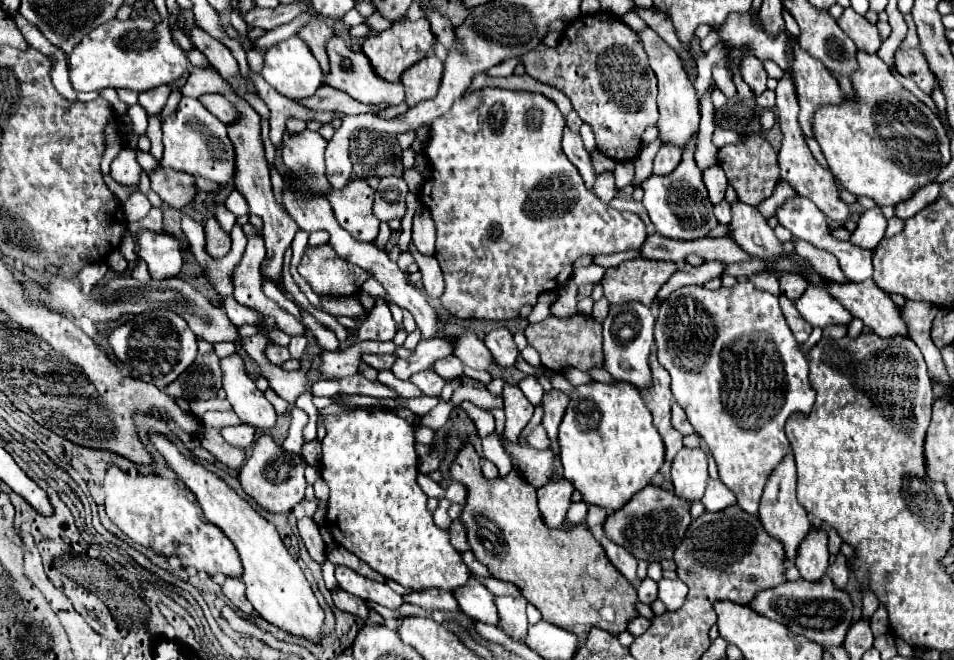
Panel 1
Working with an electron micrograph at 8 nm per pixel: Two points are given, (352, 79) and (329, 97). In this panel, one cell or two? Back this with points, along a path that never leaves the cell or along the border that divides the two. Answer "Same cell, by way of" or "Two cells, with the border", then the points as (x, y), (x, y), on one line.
Two cells, with the border (322, 85), (329, 85), (339, 89), (363, 104), (386, 104), (386, 107)

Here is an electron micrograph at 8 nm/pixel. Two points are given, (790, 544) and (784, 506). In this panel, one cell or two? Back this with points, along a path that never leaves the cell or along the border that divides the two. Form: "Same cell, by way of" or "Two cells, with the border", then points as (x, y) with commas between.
Same cell, by way of (790, 525)

